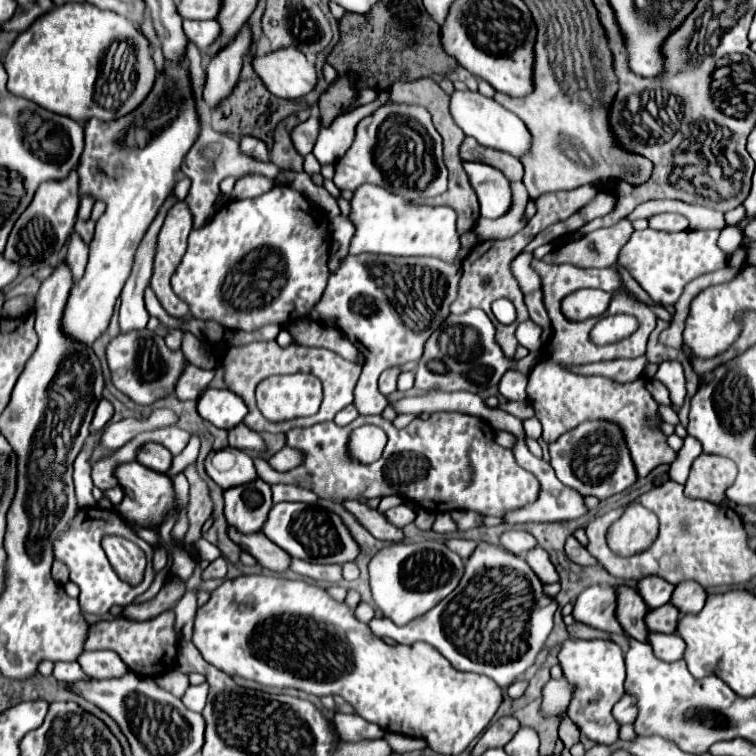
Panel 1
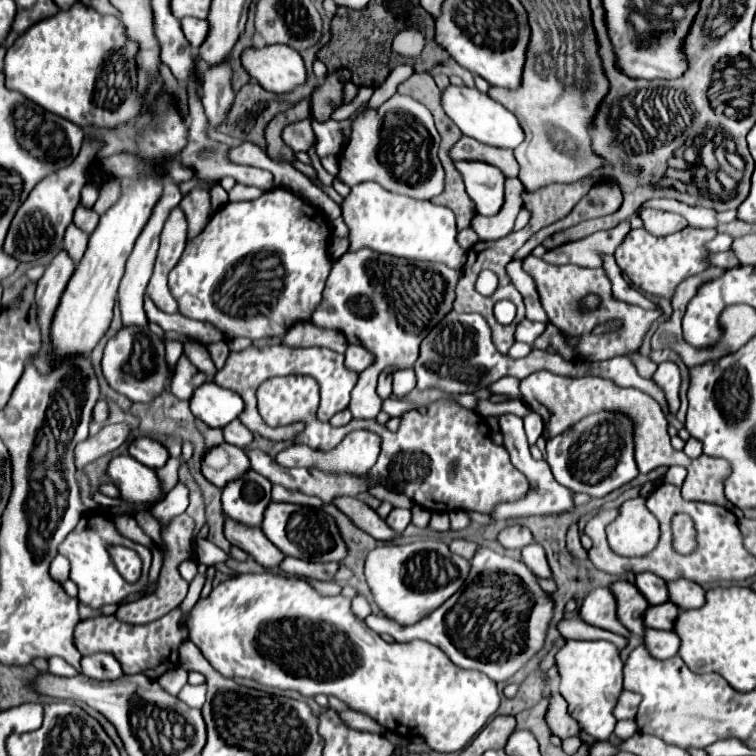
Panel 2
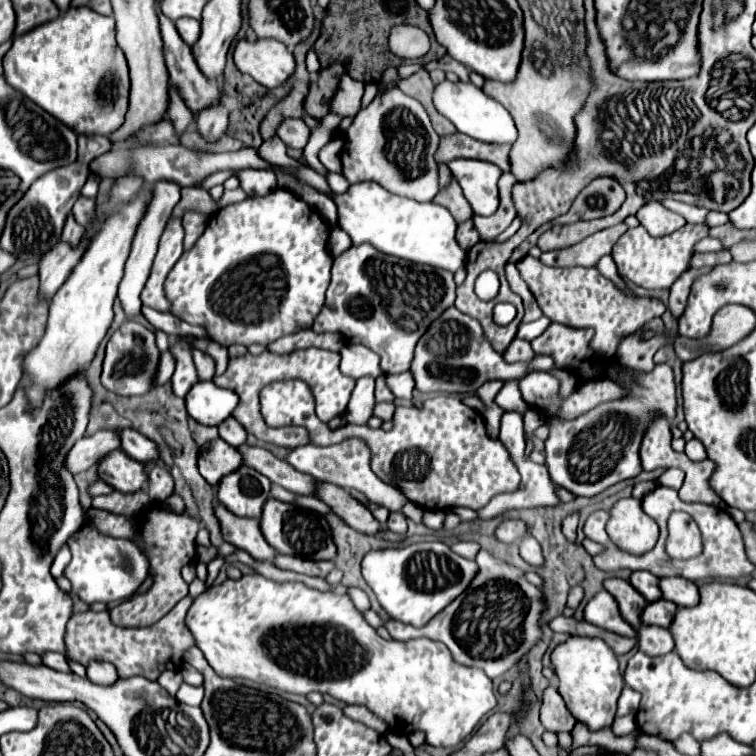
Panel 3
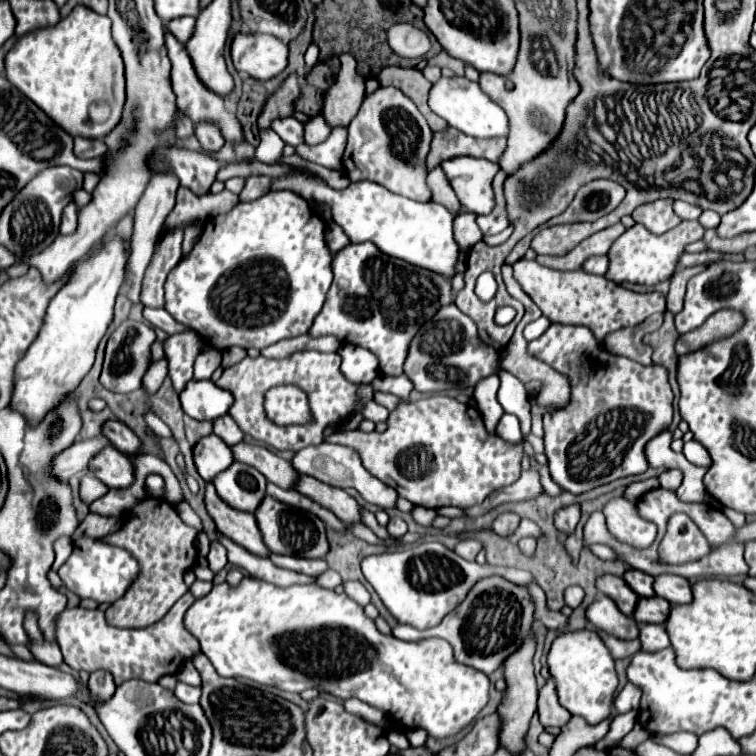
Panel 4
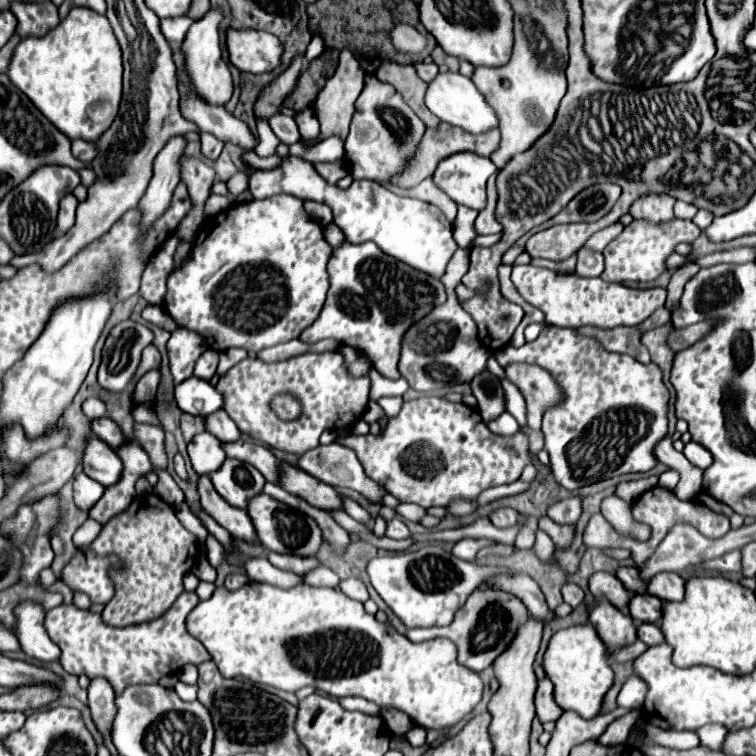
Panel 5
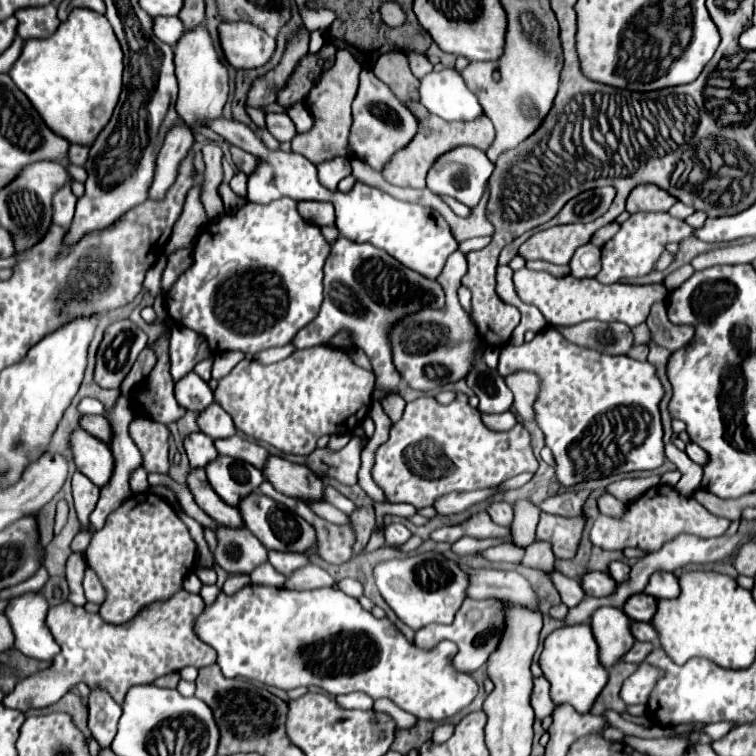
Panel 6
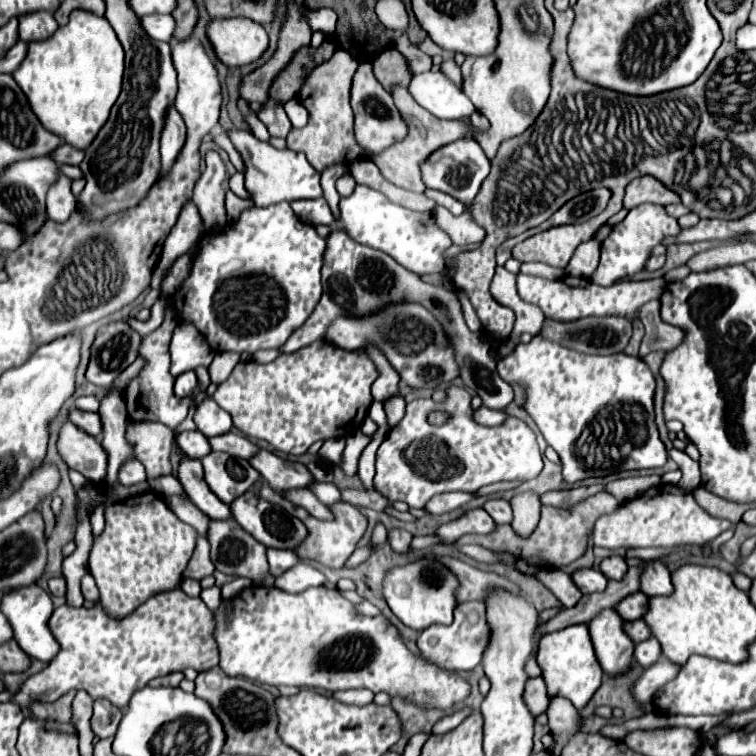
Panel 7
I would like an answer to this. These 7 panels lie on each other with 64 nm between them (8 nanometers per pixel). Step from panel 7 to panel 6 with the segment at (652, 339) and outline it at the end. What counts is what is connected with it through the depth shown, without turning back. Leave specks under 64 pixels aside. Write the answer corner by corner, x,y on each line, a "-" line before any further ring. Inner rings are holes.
654,304
650,310
650,318
648,318
648,326
652,332
652,338
656,344
668,348
670,352
676,352
678,348
686,346
692,342
692,338
696,336
696,328
694,326
676,326
668,320
664,304

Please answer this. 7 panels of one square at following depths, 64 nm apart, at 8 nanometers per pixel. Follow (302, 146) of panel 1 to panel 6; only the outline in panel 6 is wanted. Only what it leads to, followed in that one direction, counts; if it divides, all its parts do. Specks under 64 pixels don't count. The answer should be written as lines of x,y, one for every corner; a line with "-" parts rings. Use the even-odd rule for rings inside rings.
266,114
266,126
278,142
292,142
296,136
296,126
288,114

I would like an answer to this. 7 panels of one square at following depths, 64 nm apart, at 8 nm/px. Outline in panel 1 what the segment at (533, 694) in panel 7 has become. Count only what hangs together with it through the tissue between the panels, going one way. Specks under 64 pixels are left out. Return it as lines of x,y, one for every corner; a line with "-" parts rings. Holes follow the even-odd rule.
562,716
562,726
560,726
560,738
564,742
564,746
570,750
574,744
580,742
580,730
578,726
568,718
568,716

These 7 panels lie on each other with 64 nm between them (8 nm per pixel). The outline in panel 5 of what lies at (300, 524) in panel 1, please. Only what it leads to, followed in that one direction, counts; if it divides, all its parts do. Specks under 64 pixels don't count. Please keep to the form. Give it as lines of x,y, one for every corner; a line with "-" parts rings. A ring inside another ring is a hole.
258,494
250,502
248,516
252,518
252,524
258,532
258,540
270,552
296,554
296,556
316,556
316,552
322,546
322,530
318,528
314,518
310,518
304,512
298,512
298,510
294,510
294,508
266,496
266,494

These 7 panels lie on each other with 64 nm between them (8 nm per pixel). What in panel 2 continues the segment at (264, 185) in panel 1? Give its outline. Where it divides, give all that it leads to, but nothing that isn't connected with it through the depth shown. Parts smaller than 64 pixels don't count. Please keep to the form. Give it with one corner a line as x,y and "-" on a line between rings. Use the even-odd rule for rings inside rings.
238,182
238,184
228,192
228,196
230,196
230,200
250,200
250,198
258,198
262,192
264,192
262,188
246,186
246,184
240,184
240,182

